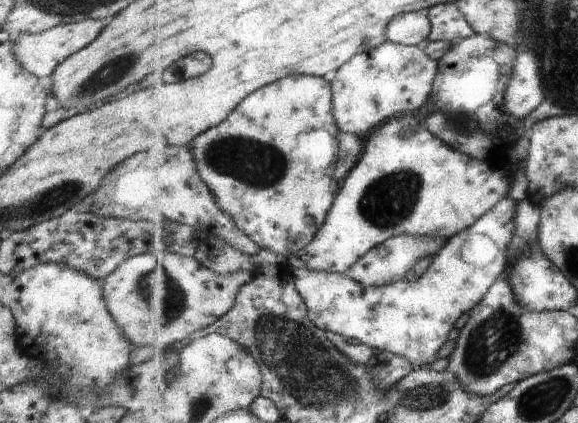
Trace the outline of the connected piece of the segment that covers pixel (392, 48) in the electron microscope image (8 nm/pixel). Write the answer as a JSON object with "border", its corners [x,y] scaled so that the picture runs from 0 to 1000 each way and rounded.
{"border":[[[670,97],[670,104],[663,104],[656,118],[642,118],[642,128],[616,128],[597,156],[592,156],[585,168],[573,194],[578,203],[578,262],[580,279],[583,281],[583,293],[592,312],[602,312],[623,324],[635,322],[645,303],[666,293],[666,288],[675,286],[676,281],[690,274],[690,270],[701,270],[697,260],[721,260],[721,255],[732,255],[739,241],[746,241],[746,232],[753,229],[753,184],[760,175],[760,147],[753,139],[742,137],[734,116],[734,109],[718,109],[718,106],[699,106],[694,102],[682,102],[680,97]]]}

